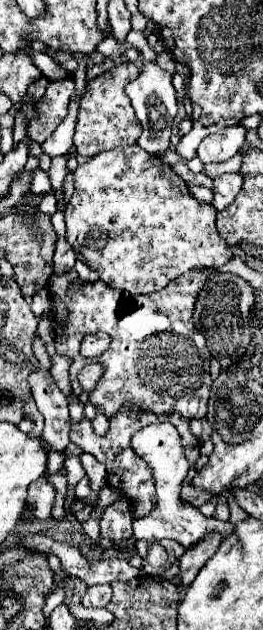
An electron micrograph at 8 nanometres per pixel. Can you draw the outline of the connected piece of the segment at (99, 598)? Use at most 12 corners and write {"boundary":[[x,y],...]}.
{"boundary":[[92,585],[82,597],[84,607],[104,607],[110,585]]}

